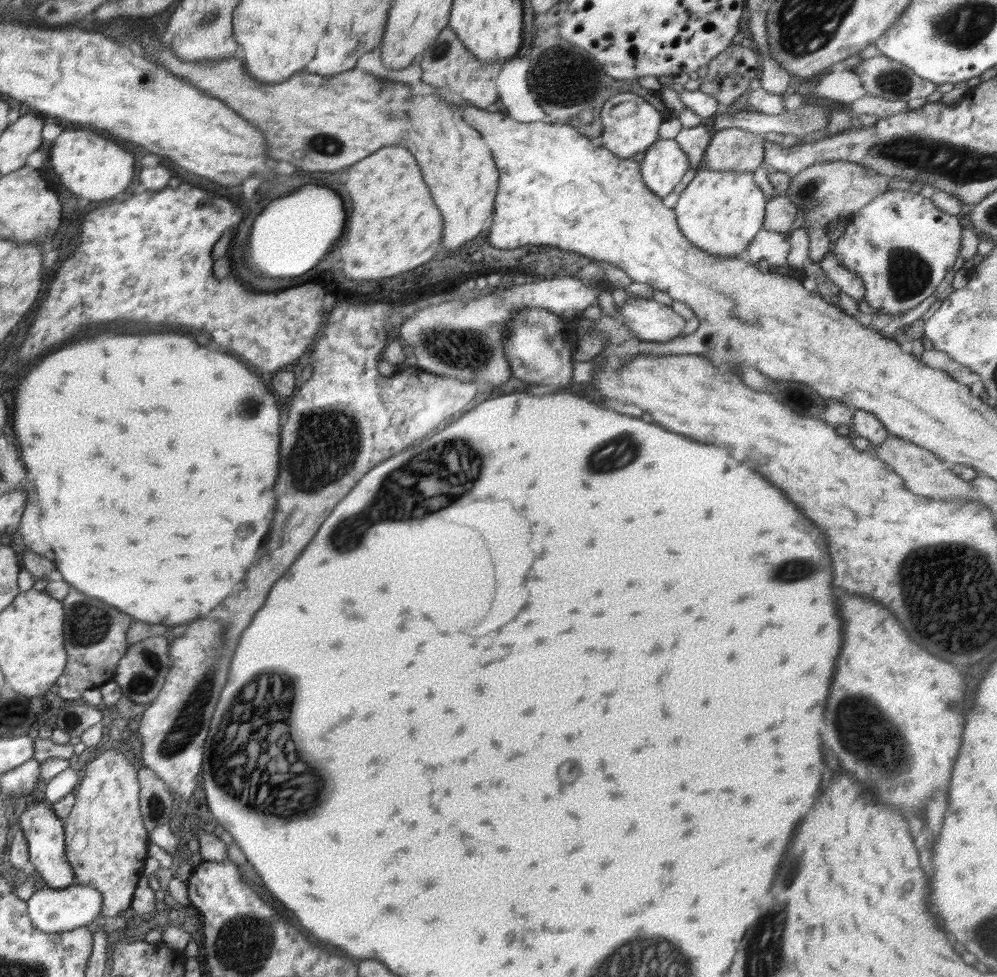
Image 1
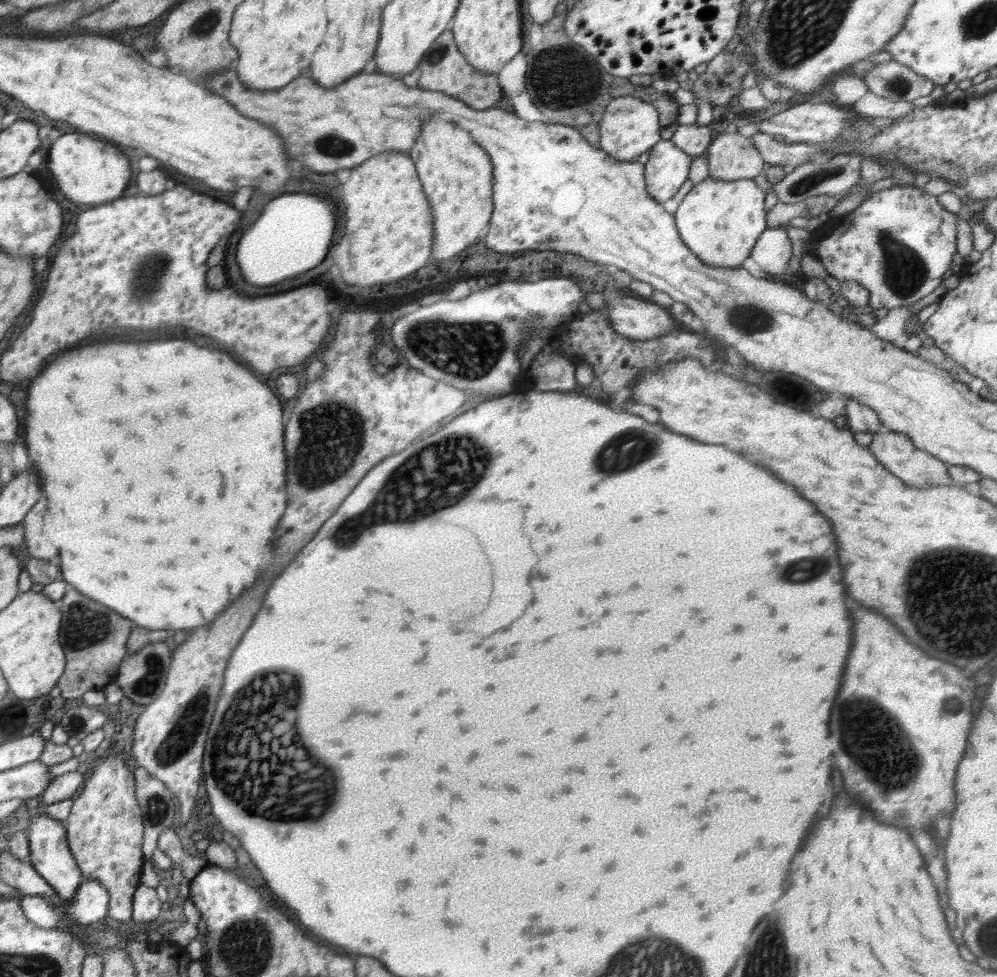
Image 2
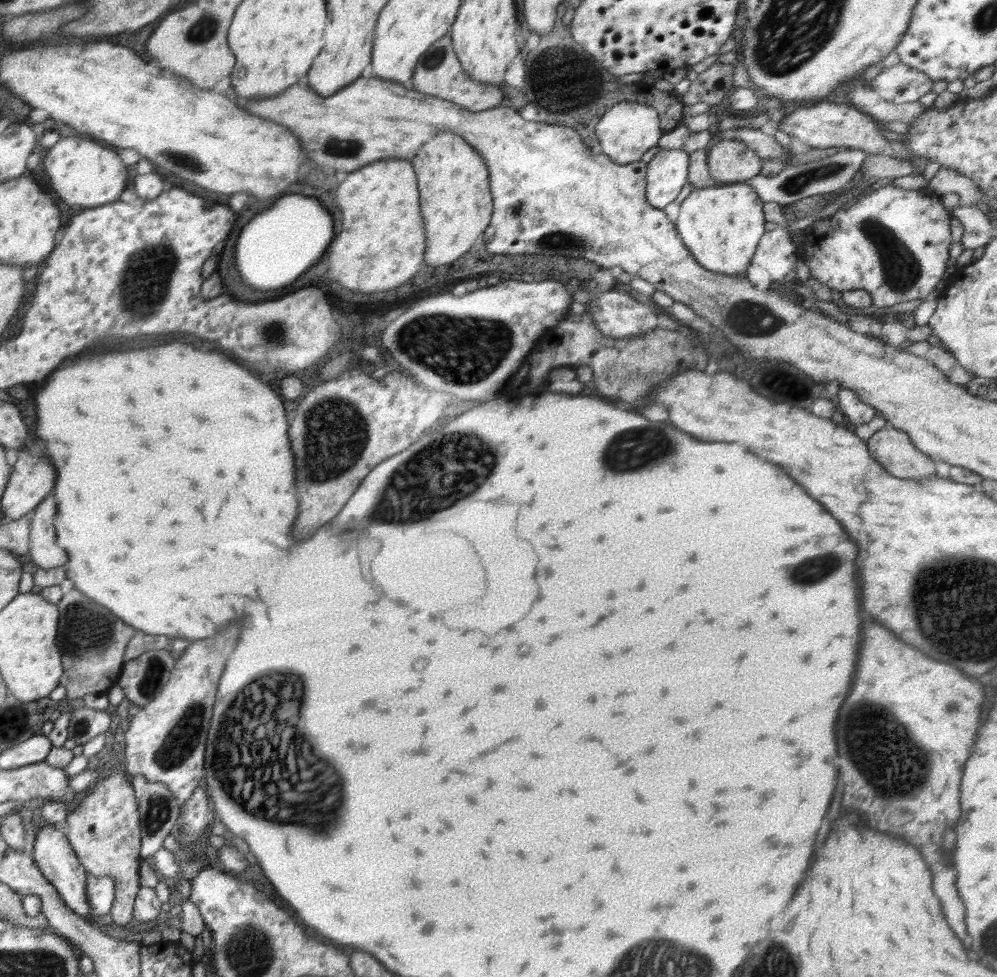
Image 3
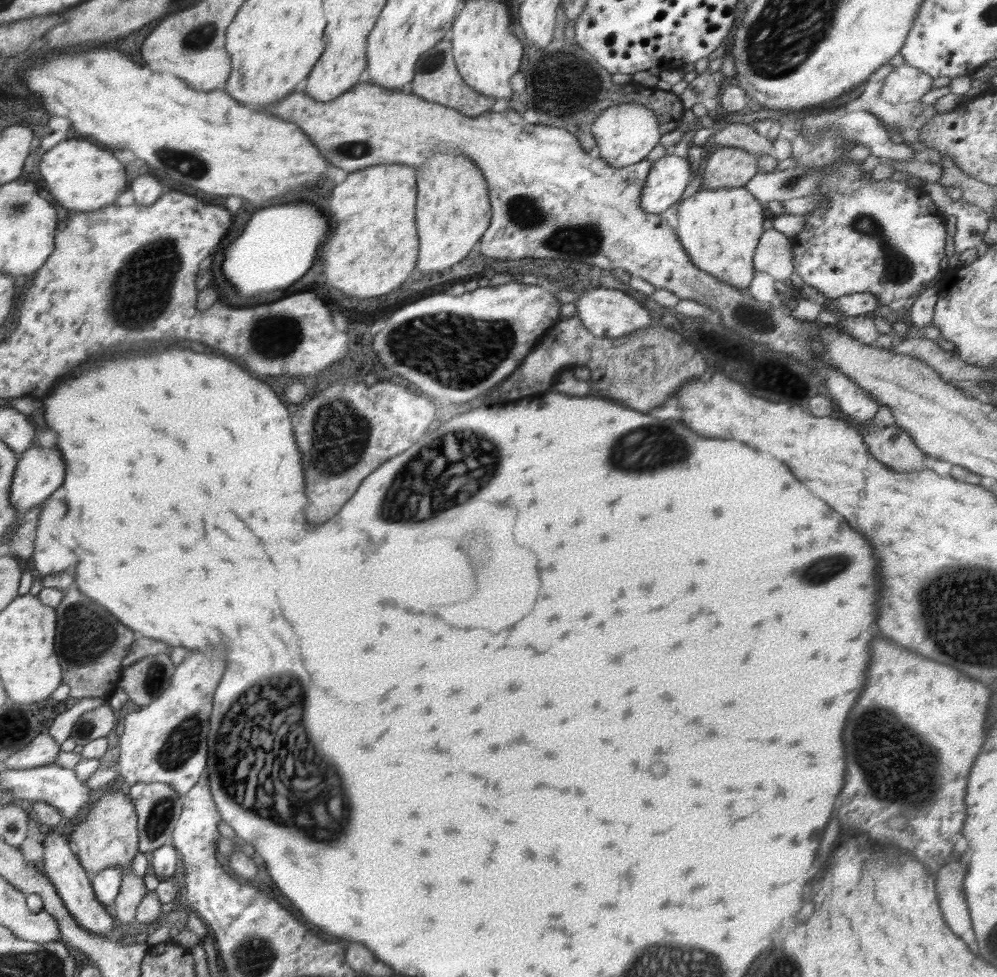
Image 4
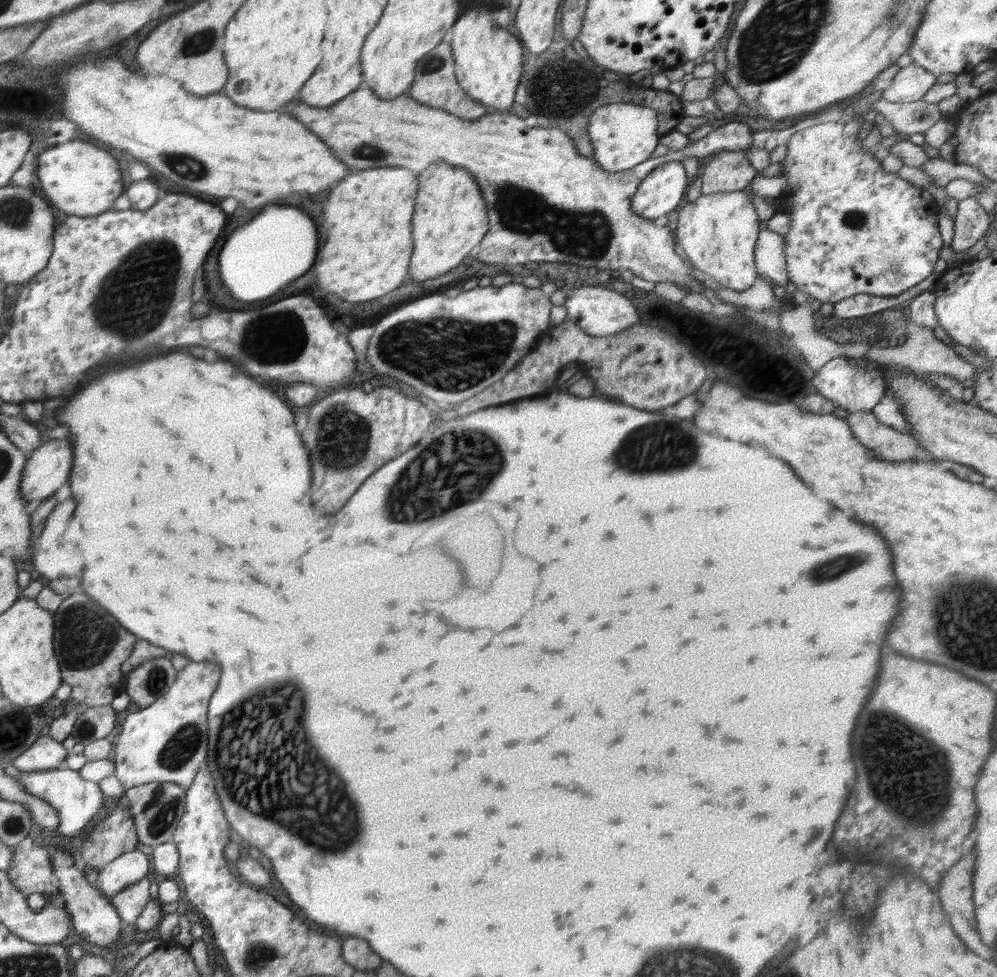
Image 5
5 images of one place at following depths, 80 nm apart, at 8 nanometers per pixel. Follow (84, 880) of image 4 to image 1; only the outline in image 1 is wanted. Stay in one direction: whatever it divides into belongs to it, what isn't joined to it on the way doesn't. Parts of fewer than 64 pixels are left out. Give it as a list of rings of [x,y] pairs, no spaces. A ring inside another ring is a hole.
[[[37,797],[37,801],[28,804],[19,819],[22,836],[29,846],[30,868],[40,873],[48,887],[63,889],[76,884],[76,876],[65,853],[65,827],[62,818],[41,797]]]

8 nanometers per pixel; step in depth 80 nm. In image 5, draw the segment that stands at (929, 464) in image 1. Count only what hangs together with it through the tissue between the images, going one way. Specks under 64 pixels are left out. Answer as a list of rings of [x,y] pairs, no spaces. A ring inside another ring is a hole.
[[[872,411],[849,413],[846,420],[854,436],[878,459],[898,463],[916,460],[917,439],[882,424]]]

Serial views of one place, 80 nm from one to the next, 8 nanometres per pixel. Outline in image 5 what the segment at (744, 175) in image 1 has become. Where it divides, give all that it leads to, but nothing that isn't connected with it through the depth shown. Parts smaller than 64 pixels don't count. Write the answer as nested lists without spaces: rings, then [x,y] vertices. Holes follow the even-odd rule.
[[[744,191],[700,195],[694,201],[683,202],[678,214],[676,247],[711,288],[744,292],[760,277],[754,254],[759,232],[754,204]]]

